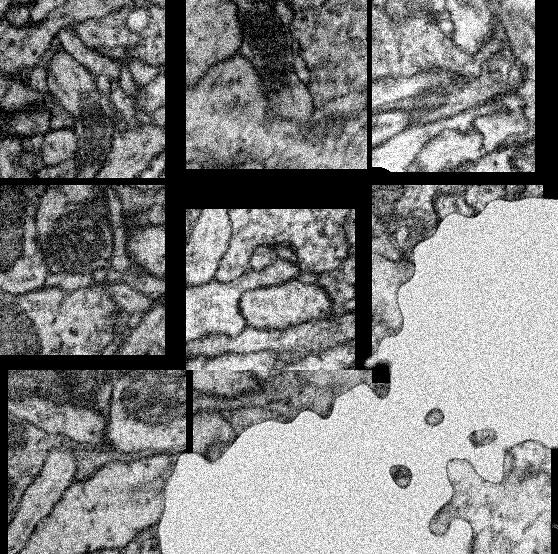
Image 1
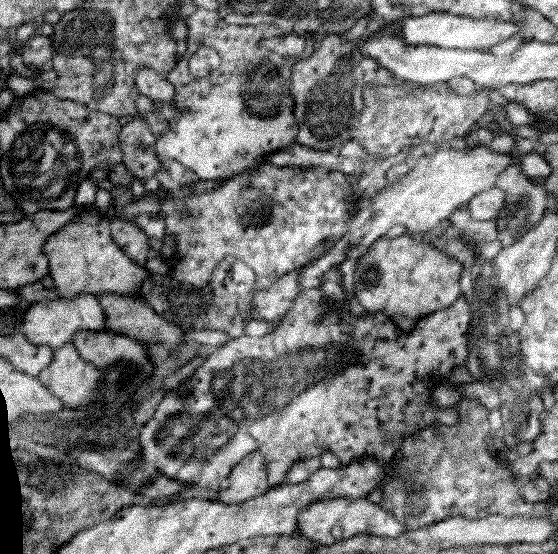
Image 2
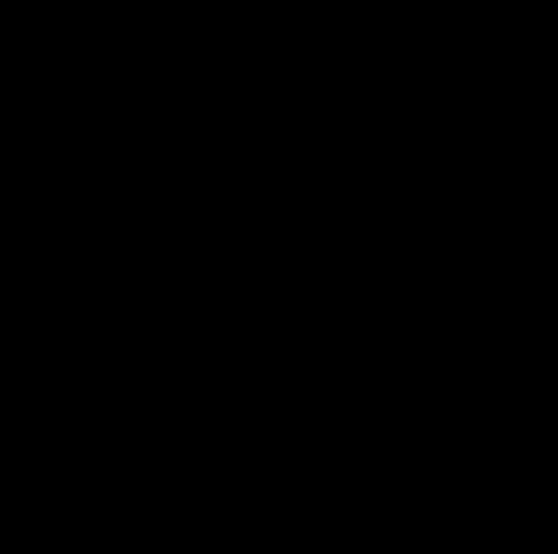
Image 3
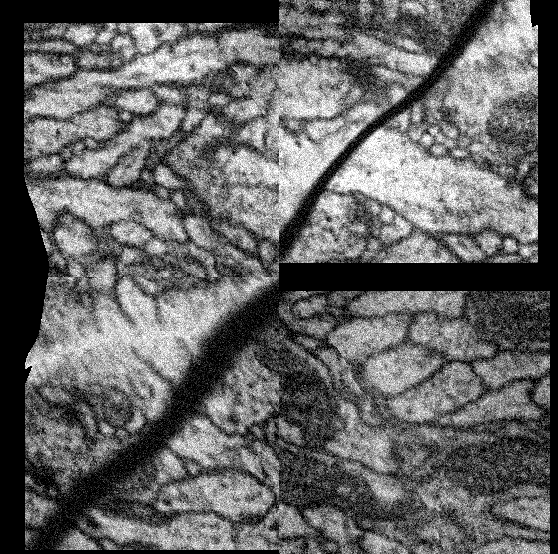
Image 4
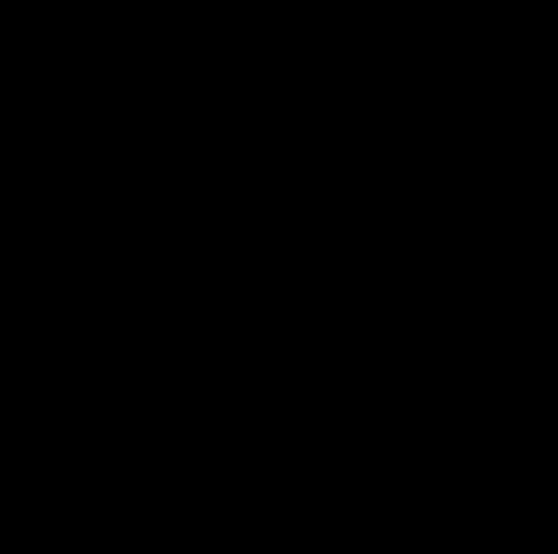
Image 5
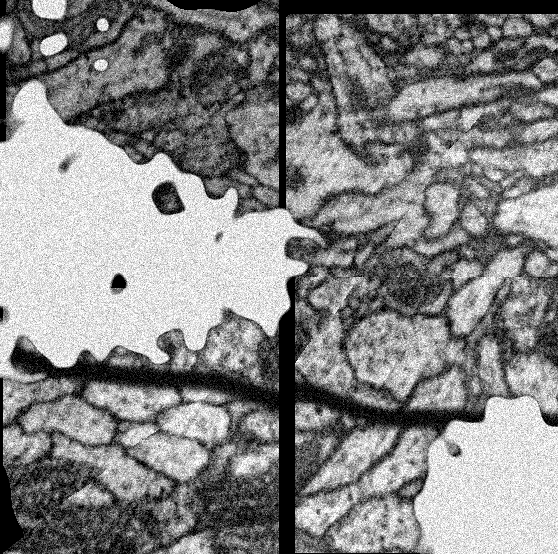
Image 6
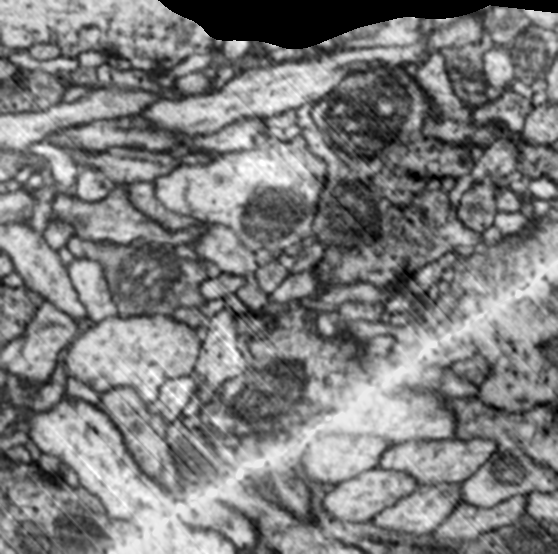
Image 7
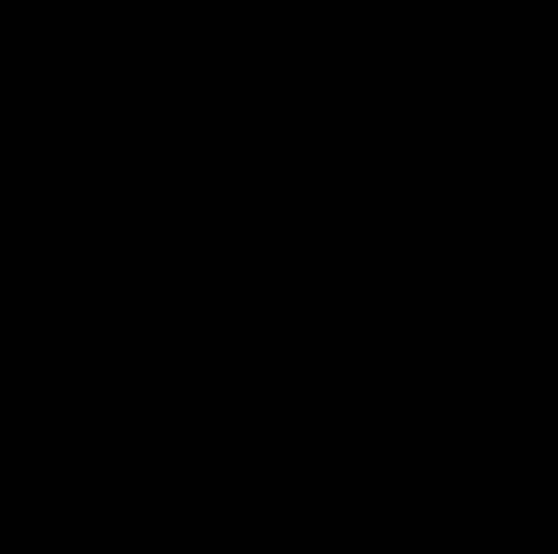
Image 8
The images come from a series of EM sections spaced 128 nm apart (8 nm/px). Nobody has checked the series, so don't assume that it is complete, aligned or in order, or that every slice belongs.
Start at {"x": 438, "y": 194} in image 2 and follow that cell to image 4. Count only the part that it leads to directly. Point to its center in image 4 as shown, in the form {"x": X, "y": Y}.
{"x": 97, "y": 204}

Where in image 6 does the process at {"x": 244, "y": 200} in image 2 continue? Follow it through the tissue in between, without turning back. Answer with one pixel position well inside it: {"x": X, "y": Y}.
{"x": 243, "y": 325}

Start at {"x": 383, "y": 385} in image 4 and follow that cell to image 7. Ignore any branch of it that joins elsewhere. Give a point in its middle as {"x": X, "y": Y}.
{"x": 360, "y": 499}

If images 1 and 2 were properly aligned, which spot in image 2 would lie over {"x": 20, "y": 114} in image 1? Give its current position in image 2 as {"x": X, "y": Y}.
{"x": 449, "y": 174}

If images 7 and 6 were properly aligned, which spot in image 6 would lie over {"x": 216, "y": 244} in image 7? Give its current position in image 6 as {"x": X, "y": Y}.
{"x": 355, "y": 219}

